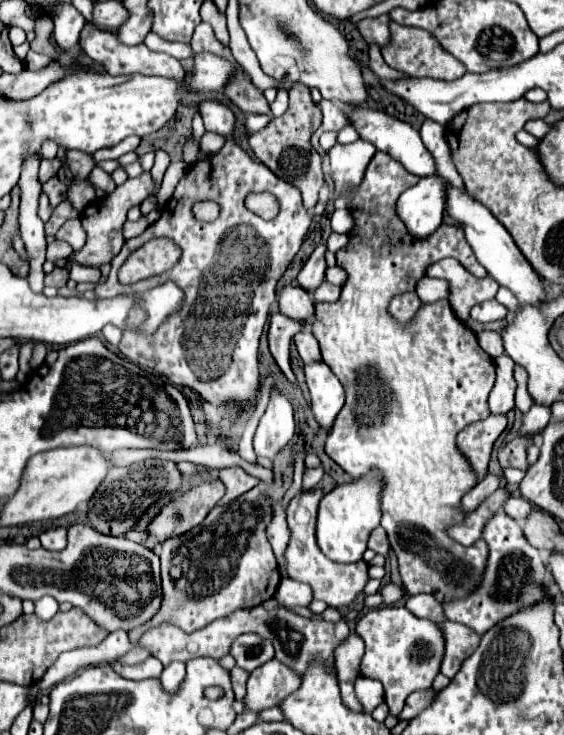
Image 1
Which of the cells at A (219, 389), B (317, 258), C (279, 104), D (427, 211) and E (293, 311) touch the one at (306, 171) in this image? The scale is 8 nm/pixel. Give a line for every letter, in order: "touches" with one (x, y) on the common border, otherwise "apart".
A: touches (285, 181)
B: apart
C: touches (288, 105)
D: apart
E: apart

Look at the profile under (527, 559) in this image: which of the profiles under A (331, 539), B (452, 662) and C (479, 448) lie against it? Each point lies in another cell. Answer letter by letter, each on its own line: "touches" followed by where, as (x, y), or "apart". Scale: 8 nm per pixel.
A: apart
B: touches (465, 625)
C: apart

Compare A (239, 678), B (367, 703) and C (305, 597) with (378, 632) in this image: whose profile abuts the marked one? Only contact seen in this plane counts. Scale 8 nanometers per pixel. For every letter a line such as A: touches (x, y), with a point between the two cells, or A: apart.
A: apart
B: touches (379, 681)
C: apart

